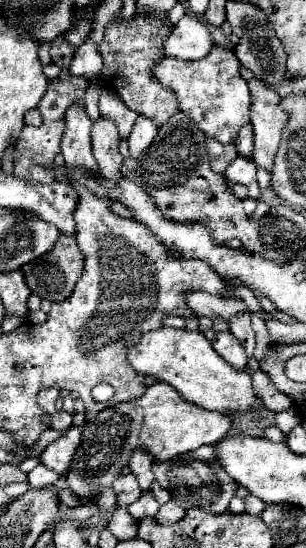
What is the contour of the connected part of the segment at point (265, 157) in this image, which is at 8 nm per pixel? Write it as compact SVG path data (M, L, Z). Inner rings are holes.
M251 79L249 81L251 91L251 123L255 129L255 153L253 161L257 167L263 167L267 171L273 169L273 159L281 143L281 133L287 123L287 115L281 109L281 97L267 89L263 81Z

